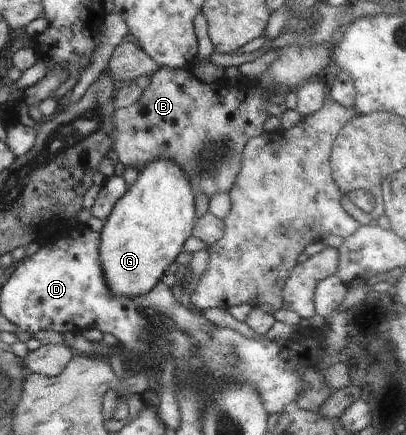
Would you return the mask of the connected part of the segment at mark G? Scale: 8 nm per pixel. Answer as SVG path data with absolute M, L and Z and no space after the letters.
M159 159L149 163L127 192L114 204L100 230L98 255L107 290L116 298L141 299L157 286L167 268L183 250L183 244L194 230L195 196L192 186L173 161Z

